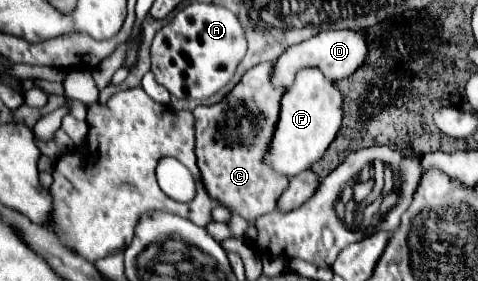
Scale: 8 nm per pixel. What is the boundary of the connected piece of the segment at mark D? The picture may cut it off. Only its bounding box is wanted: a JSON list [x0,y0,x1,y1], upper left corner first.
[273,29,367,87]

